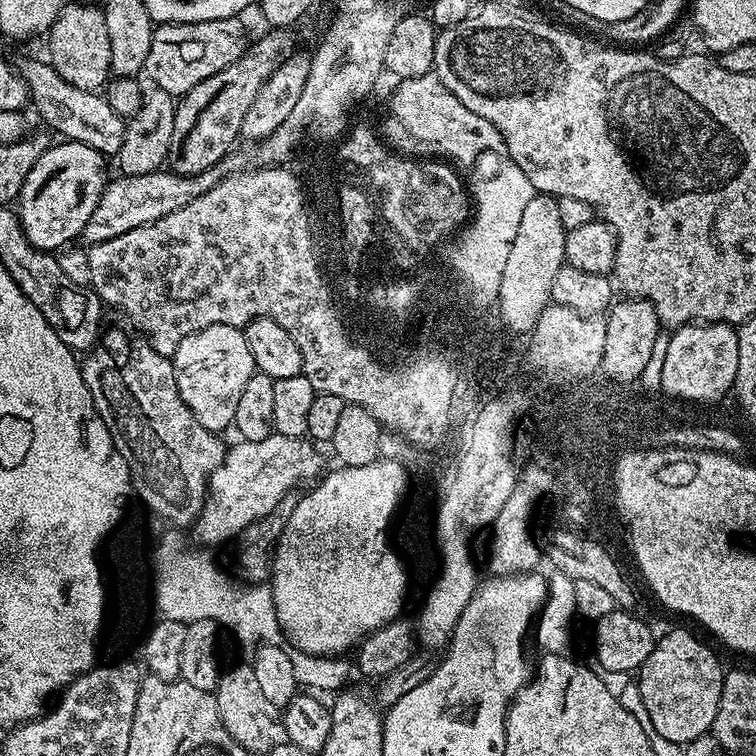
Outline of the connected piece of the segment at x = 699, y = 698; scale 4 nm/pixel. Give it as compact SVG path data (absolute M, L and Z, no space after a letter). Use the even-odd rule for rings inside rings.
M668 632L655 641L650 658L640 665L643 715L657 737L687 746L711 729L722 698L725 669L720 660L692 632Z

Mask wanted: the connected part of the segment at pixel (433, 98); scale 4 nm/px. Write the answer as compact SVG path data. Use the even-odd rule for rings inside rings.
M435 74L410 76L399 81L388 104L388 117L384 120L385 141L397 153L412 158L443 158L453 165L472 164L483 152L507 153L502 134L482 114L462 106Z

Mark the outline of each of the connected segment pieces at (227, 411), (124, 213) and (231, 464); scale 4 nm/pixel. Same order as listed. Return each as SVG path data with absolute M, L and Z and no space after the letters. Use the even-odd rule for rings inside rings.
M215 324L206 330L196 332L193 336L186 337L176 348L174 363L176 385L194 418L198 418L198 422L202 422L206 430L217 434L223 433L223 428L231 429L236 419L238 398L242 398L242 390L246 390L246 382L250 382L250 378L258 371L254 354L250 354L250 346L246 342L243 331L229 324Z
M232 154L225 156L210 170L197 176L178 176L171 170L161 170L137 176L120 174L117 175L117 180L109 179L98 206L94 206L94 214L90 214L90 222L86 222L82 233L82 240L85 240L83 243L88 246L101 244L138 226L158 222L158 218L174 214L174 210L182 210L182 206L190 206L194 198L206 194L206 190L210 190L218 181L237 171L238 165L234 157Z
M279 434L267 436L262 442L240 440L233 448L231 445L224 453L224 461L208 479L208 494L194 521L199 543L212 546L208 544L231 541L244 527L259 525L263 516L270 515L279 506L287 492L294 491L299 484L311 485L325 471L316 448L307 438Z

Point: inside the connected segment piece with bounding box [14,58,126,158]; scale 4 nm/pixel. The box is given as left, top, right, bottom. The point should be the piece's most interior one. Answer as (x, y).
(83, 116)

